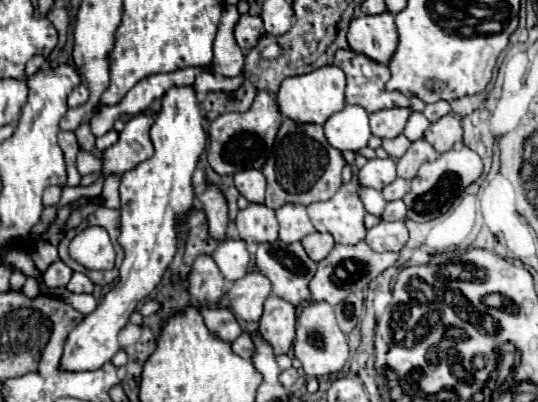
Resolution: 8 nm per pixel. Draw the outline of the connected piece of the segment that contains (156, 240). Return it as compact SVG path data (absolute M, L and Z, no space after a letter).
M172 86L162 96L162 110L154 122L154 156L140 162L134 170L122 174L122 232L118 242L124 248L126 258L120 266L120 282L102 298L98 308L68 334L64 354L60 358L62 370L98 370L120 350L118 332L128 324L136 304L156 288L176 254L176 220L180 214L192 208L192 174L204 146L206 134L202 128L202 114L194 86Z

